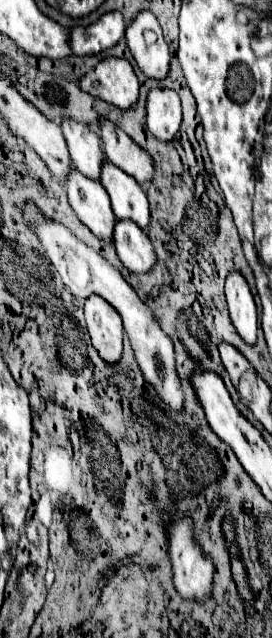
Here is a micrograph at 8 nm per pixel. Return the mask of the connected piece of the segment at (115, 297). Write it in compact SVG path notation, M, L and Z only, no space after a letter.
M27 201L23 205L21 213L23 213L23 221L29 225L29 229L37 235L39 243L43 245L51 265L61 275L65 289L77 301L83 301L89 295L97 293L119 311L119 315L123 319L123 327L131 339L131 347L135 349L135 357L137 357L137 363L139 363L145 379L151 385L155 385L155 391L159 393L163 403L169 405L169 409L179 411L183 407L183 393L181 393L181 385L179 385L179 379L175 373L173 343L161 331L161 327L159 327L157 319L153 317L153 313L149 311L149 307L137 297L135 289L123 279L123 275L115 267L111 267L95 249L87 247L81 239L77 239L65 225L61 225L59 221L53 221L49 217L43 217L41 209L33 201Z

